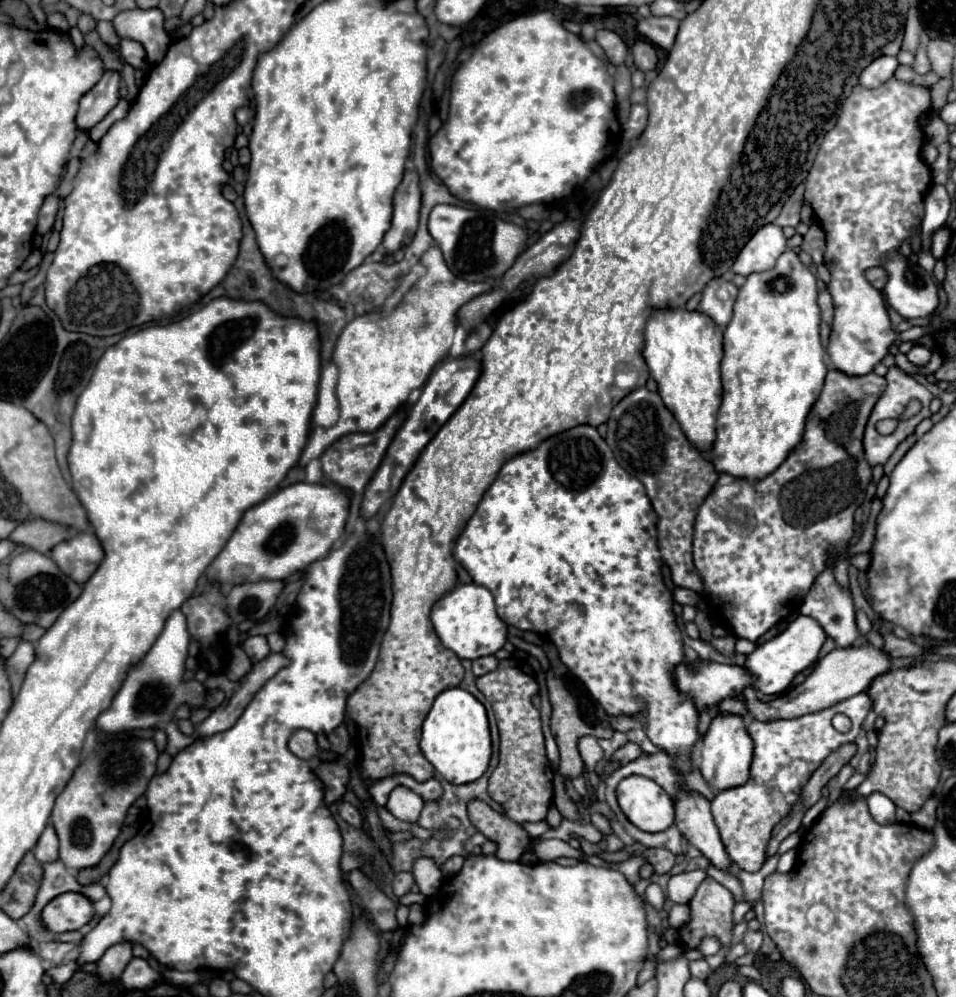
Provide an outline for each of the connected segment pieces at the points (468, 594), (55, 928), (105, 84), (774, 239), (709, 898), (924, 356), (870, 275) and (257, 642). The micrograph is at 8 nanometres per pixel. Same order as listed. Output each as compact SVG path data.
M477 583L457 585L453 591L445 593L431 609L431 623L435 627L441 643L451 649L459 659L479 659L493 655L505 645L507 625L497 617L493 595Z
M63 893L43 909L43 923L51 933L77 931L93 917L93 905L79 893Z
M105 71L101 81L81 97L79 111L75 117L77 133L91 131L119 101L119 73Z
M767 223L767 227L761 227L743 247L743 251L737 255L733 273L749 275L755 271L767 271L775 265L777 257L787 249L787 239L779 225Z
M707 877L695 891L693 899L689 901L689 909L691 909L691 919L677 931L679 937L677 937L677 943L681 947L687 947L687 949L697 949L699 943L705 939L705 937L715 937L719 939L721 945L729 945L731 943L731 937L733 937L733 907L735 907L735 899L733 899L733 893L723 887L721 883L717 883L715 879Z
M915 345L915 347L907 353L907 359L909 359L917 369L921 369L921 367L925 367L925 365L931 361L931 351L929 351L927 347L923 347L923 345Z
M873 267L865 273L865 277L877 287L877 289L883 289L885 283L887 283L887 271L883 267Z
M249 637L243 643L243 649L245 649L249 659L265 659L269 655L269 651L271 651L265 637Z

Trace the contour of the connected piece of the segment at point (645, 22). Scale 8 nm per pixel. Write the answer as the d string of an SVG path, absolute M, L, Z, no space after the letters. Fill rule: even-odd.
M647 17L647 19L641 19L635 29L649 43L669 51L673 47L675 35L677 35L679 21L673 17Z

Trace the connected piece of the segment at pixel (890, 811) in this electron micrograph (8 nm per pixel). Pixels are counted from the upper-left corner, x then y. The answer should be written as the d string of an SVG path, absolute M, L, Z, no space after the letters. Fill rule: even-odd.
M873 793L867 797L867 805L869 805L869 813L871 817L879 823L879 825L887 825L895 821L895 803L885 797L883 793Z

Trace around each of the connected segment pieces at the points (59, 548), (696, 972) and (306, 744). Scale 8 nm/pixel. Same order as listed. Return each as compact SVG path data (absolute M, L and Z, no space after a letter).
M77 533L75 537L55 545L49 555L59 571L71 575L75 583L83 585L103 559L103 549L93 533Z
M699 959L699 961L691 961L689 963L689 969L691 969L691 975L697 977L697 979L707 979L711 975L711 967L705 959Z
M299 729L289 737L289 749L301 759L315 759L317 753L321 751L315 735L307 729Z

